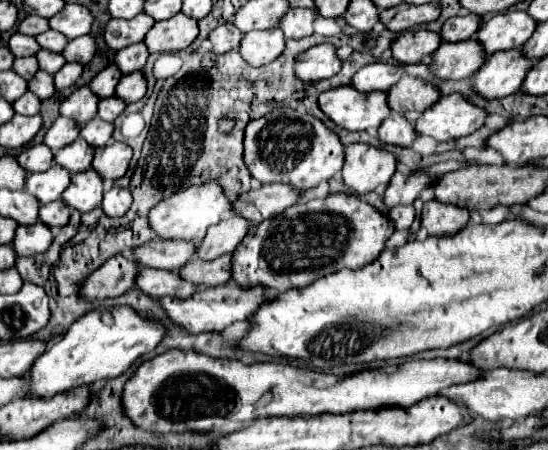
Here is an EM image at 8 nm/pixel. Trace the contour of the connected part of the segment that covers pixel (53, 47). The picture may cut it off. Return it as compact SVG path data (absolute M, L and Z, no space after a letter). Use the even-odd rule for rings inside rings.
M47 30L37 36L37 42L41 44L41 48L51 50L51 52L61 52L65 44L69 44L67 40L69 40L67 36L61 36L61 32L53 32L53 30Z

